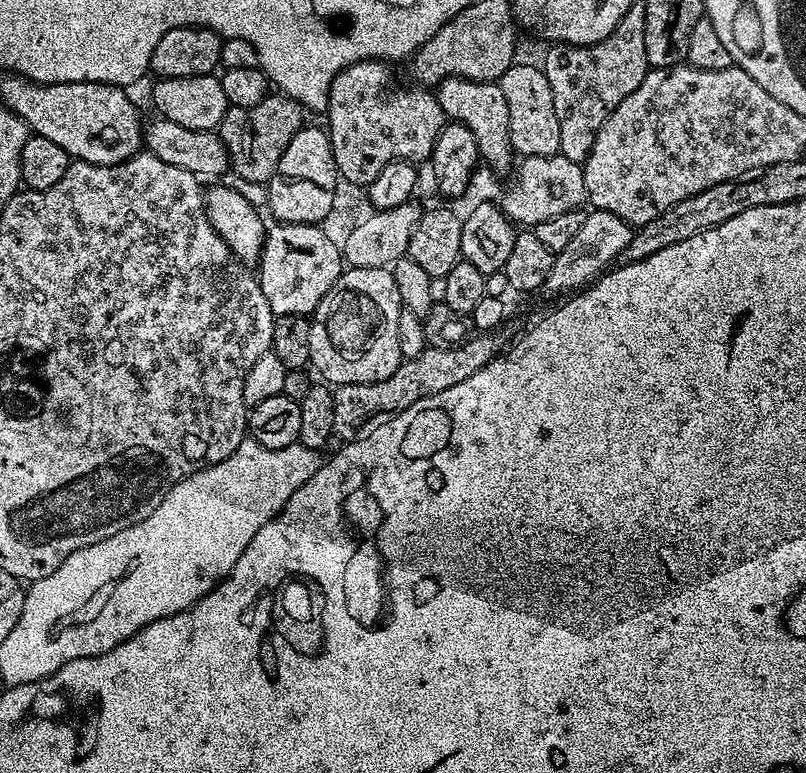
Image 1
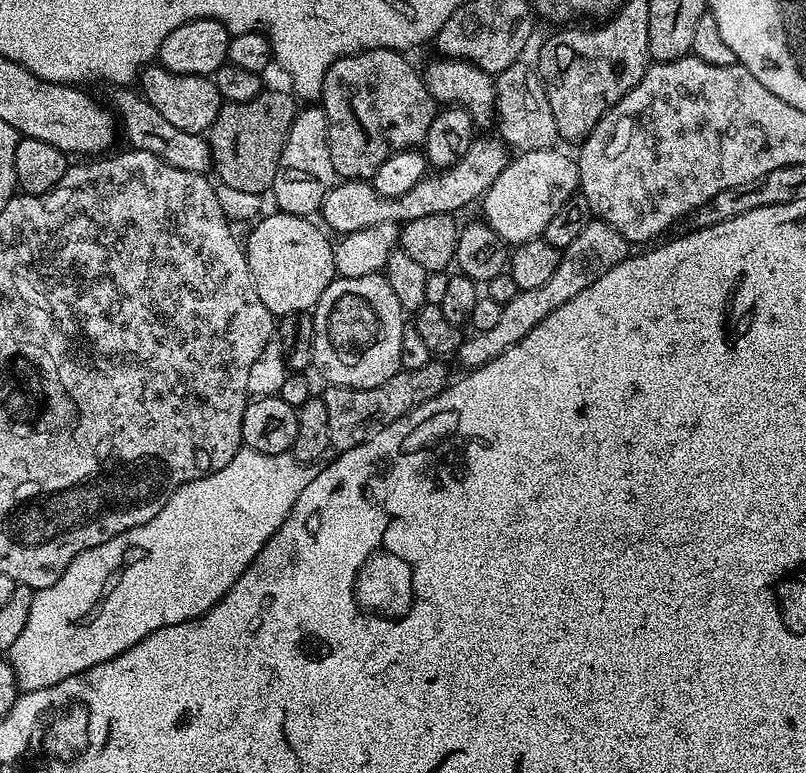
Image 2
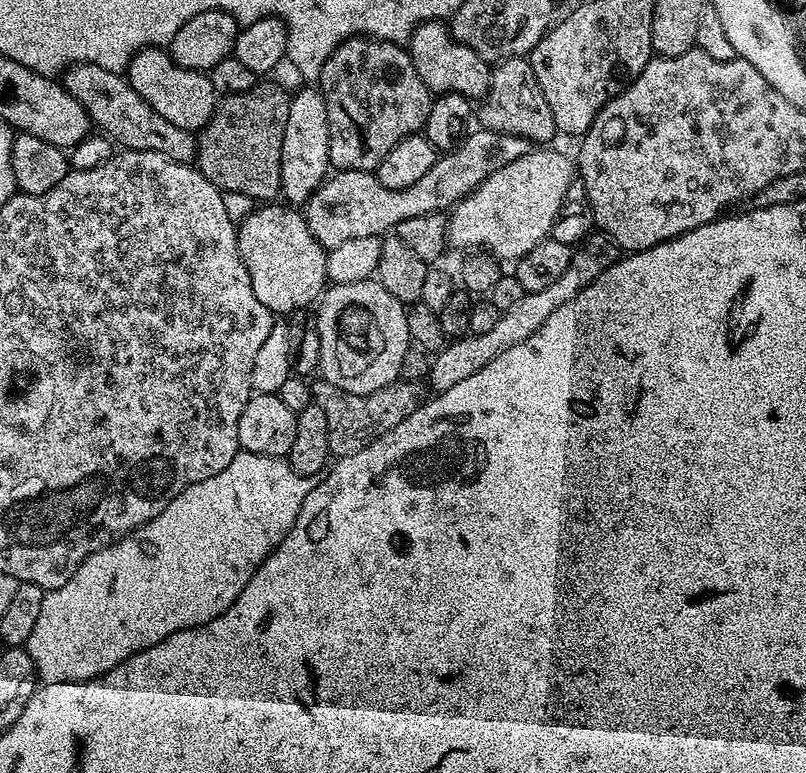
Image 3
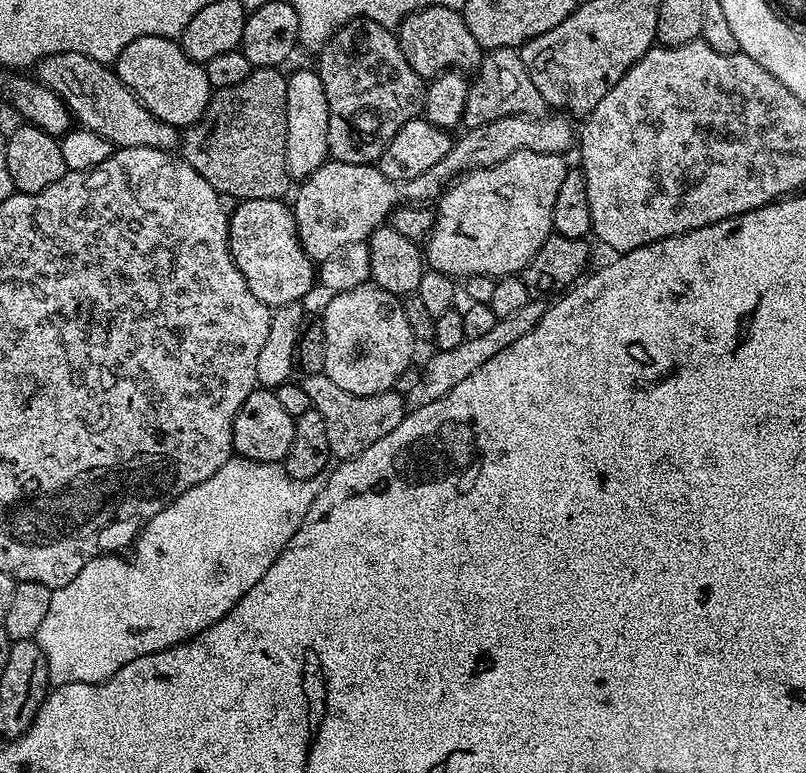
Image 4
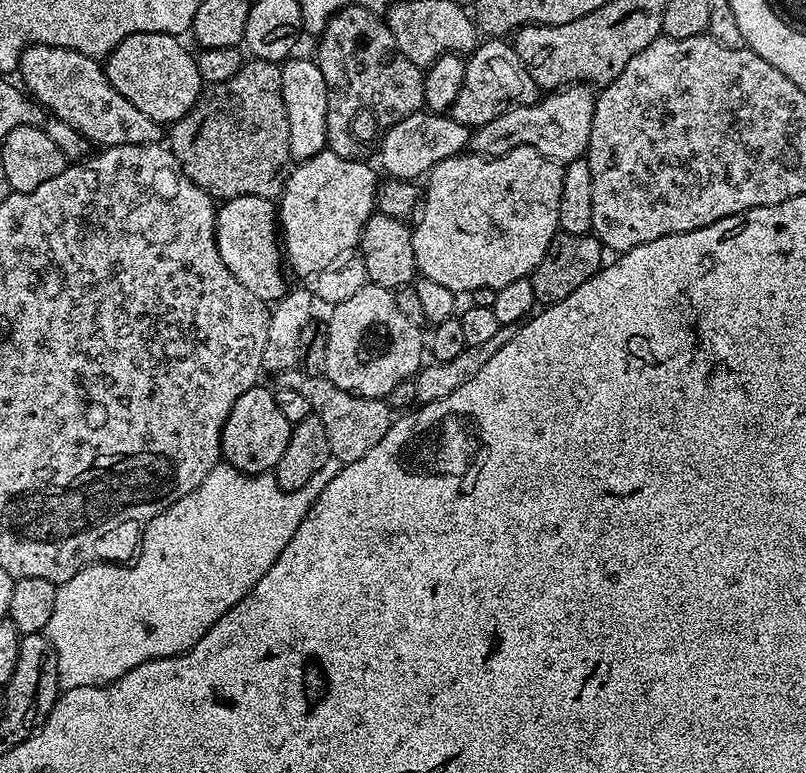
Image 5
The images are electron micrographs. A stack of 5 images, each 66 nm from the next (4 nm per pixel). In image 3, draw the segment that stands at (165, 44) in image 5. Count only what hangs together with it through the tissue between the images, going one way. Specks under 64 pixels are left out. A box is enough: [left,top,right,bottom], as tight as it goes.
[126,47,218,133]

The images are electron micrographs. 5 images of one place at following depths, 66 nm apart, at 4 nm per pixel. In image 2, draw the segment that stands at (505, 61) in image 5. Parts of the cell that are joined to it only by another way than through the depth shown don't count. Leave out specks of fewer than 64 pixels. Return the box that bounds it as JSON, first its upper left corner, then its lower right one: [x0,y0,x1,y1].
[494,62,557,153]

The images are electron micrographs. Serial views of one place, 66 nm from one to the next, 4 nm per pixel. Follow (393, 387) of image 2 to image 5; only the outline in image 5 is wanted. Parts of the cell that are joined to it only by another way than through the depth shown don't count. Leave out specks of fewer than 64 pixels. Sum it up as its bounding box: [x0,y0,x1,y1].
[274,367,394,465]

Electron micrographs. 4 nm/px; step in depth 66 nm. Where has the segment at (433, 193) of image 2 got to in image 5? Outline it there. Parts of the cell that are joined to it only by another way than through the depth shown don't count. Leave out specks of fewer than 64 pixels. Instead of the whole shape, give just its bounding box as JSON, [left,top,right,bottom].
[278,84,597,278]

